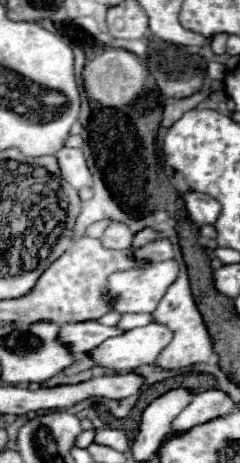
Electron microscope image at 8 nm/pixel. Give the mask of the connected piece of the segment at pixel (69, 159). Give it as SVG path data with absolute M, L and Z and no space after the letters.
M62 148L56 152L56 160L62 170L62 178L66 178L70 186L74 186L76 190L84 186L92 186L92 174L86 166L84 154L80 148Z

